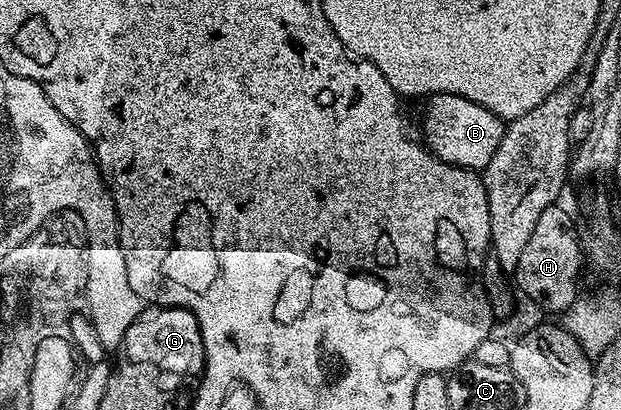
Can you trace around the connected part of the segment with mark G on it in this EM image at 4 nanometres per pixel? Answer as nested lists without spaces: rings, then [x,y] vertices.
[[[174,305],[168,307],[145,307],[141,314],[127,327],[120,348],[125,349],[124,360],[147,365],[162,374],[174,373],[177,377],[200,374],[205,367],[205,348],[201,328],[195,315]]]

